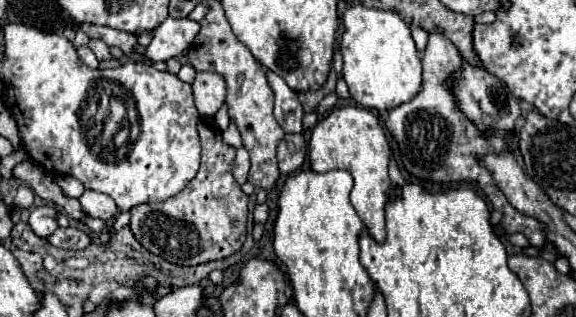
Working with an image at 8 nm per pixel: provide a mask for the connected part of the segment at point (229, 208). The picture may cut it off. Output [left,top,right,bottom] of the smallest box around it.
[130,120,248,266]

